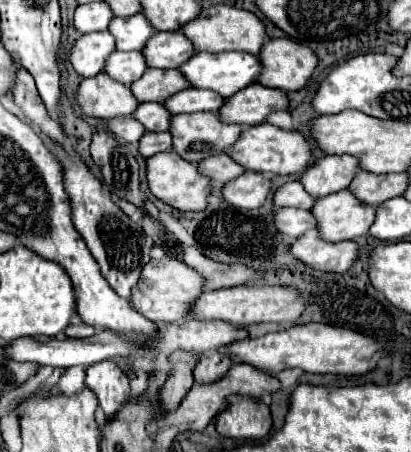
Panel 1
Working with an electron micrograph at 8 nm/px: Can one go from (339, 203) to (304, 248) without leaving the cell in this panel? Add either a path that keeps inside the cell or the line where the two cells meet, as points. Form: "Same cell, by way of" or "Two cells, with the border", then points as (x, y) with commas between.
Two cells, with the border (317, 230), (319, 230), (320, 236), (322, 236), (323, 239), (331, 241), (331, 243), (340, 243), (341, 241), (348, 240), (363, 241)

